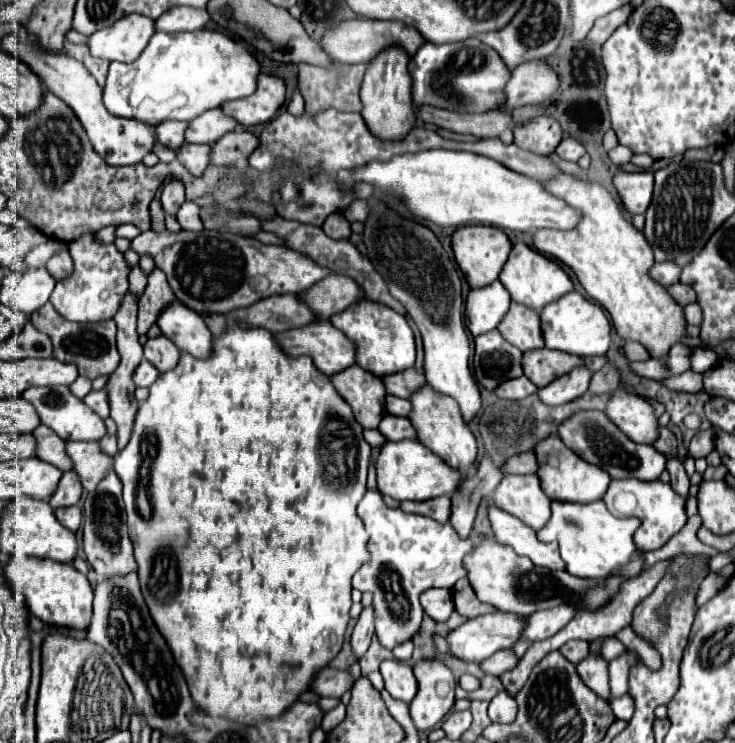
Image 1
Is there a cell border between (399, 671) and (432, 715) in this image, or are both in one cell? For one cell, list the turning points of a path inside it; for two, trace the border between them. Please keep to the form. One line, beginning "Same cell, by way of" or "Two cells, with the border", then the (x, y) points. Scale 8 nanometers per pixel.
Two cells, with the border (409, 704), (417, 695), (418, 690), (417, 679), (415, 678), (412, 667)

